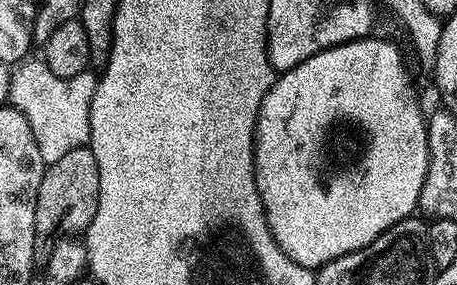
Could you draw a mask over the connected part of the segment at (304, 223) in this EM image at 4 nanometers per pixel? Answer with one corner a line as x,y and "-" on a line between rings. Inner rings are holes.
369,37
356,39
352,43
343,43
325,51
314,53
314,57
306,57
294,69
281,71
273,78
272,88
264,94
260,102
260,112
256,115
256,184
262,201
262,209
266,213
266,221
274,241
298,265
319,269
330,261
342,257
346,253
354,253
370,241
374,241
383,231
390,229
398,221
409,218
417,210
422,193
422,181
425,180
428,168
428,124
426,111
420,108
416,93
408,81
408,73
404,69
404,61
400,51
392,43
384,39

